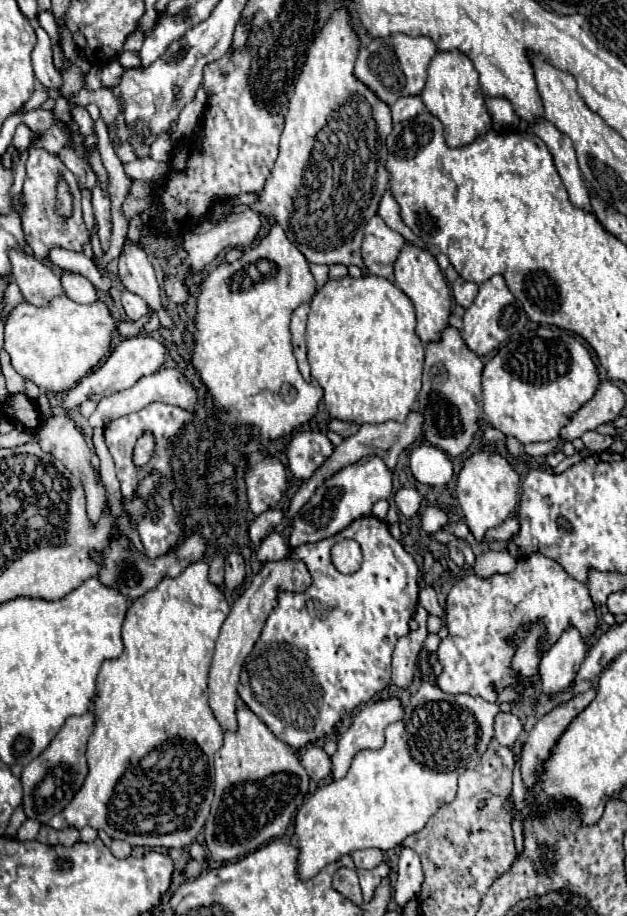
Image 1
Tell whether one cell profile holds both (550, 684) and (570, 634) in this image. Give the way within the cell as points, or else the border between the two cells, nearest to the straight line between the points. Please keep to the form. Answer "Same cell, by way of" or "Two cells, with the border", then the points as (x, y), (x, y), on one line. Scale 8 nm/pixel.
Same cell, by way of (554, 659)

